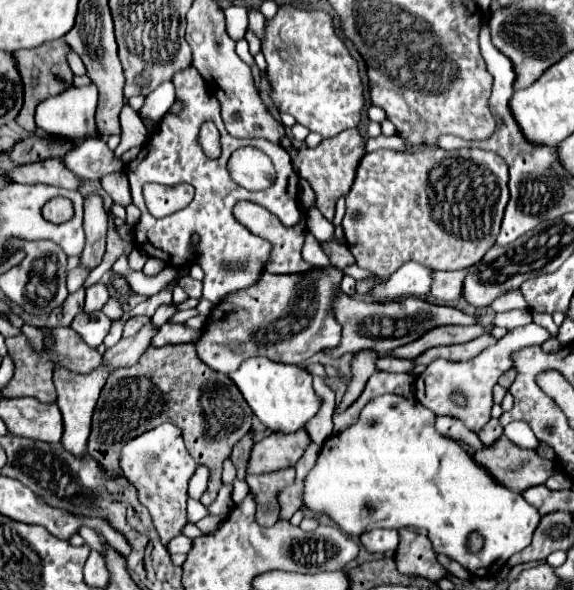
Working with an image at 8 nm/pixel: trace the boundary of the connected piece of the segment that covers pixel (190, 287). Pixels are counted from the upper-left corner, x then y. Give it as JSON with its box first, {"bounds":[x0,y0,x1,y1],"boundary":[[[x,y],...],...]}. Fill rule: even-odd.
{"bounds":[178,275,202,299],"boundary":[[[190,275],[180,277],[180,279],[178,279],[178,285],[188,293],[188,297],[196,297],[196,299],[202,297],[202,283],[196,281],[196,279],[192,279]]]}

